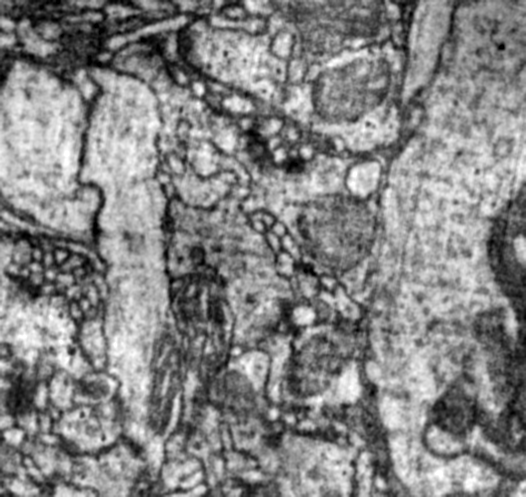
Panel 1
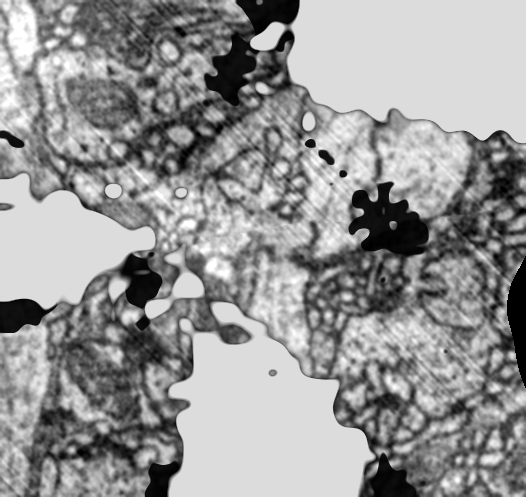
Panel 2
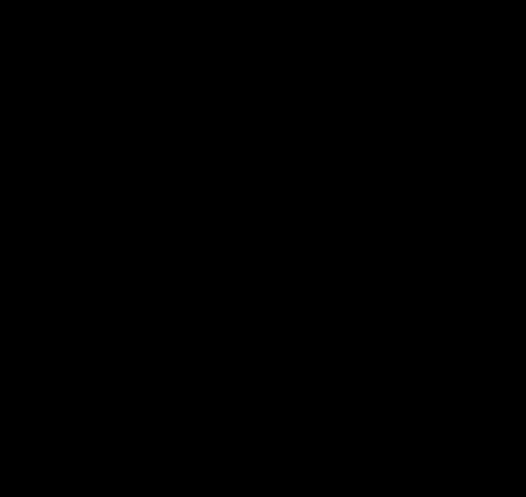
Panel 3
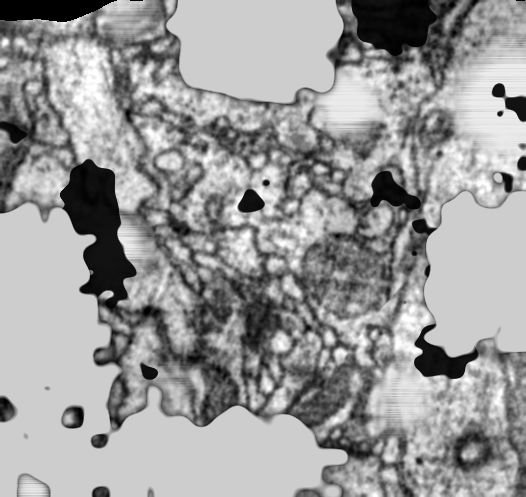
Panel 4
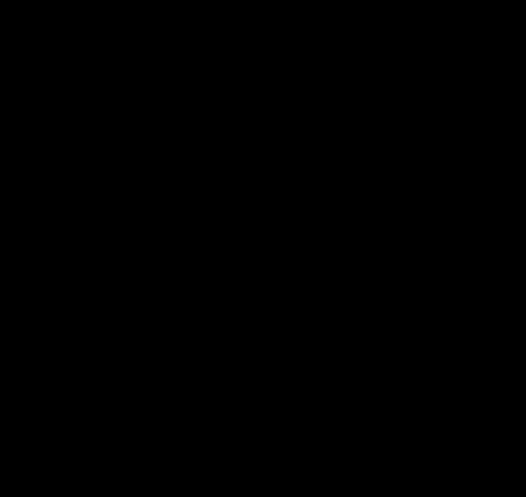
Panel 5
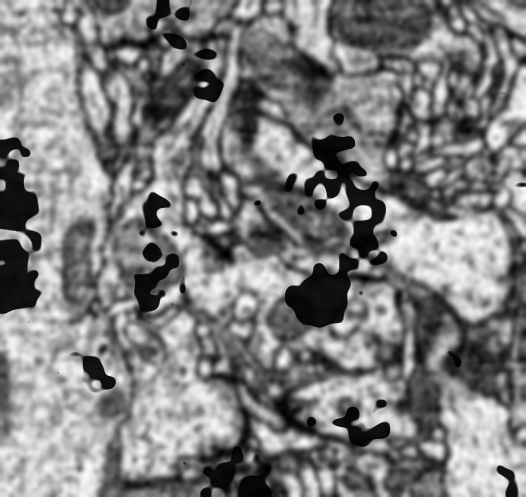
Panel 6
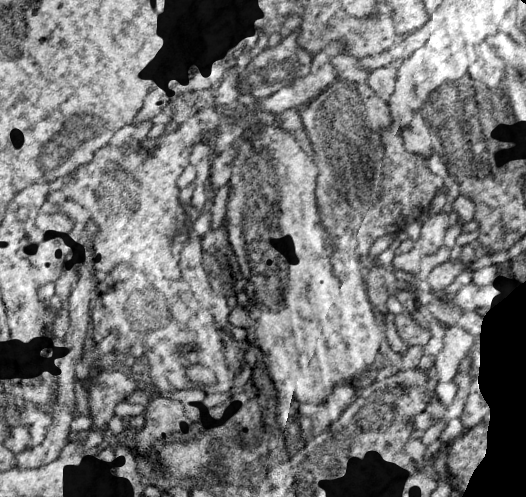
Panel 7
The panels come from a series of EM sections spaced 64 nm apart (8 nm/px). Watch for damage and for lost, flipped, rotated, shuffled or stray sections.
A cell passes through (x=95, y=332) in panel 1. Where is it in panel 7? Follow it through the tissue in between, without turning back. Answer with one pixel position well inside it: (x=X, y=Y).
(x=383, y=187)

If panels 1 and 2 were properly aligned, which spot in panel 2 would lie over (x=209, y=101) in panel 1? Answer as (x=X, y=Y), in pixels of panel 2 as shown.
(x=243, y=109)

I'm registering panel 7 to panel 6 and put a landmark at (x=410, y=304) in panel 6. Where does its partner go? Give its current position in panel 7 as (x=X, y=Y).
(x=244, y=380)

